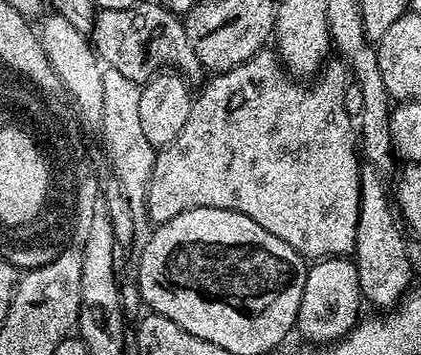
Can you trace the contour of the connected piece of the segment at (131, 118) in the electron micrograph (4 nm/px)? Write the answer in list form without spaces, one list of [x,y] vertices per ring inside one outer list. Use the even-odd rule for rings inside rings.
[[[106,67],[102,70],[104,83],[104,107],[102,108],[102,141],[106,144],[106,157],[109,168],[114,170],[116,179],[122,188],[124,199],[132,209],[135,226],[142,227],[147,224],[146,192],[154,166],[155,146],[144,139],[144,131],[140,128],[140,115],[138,114],[139,86],[135,82],[124,79],[120,71]]]

